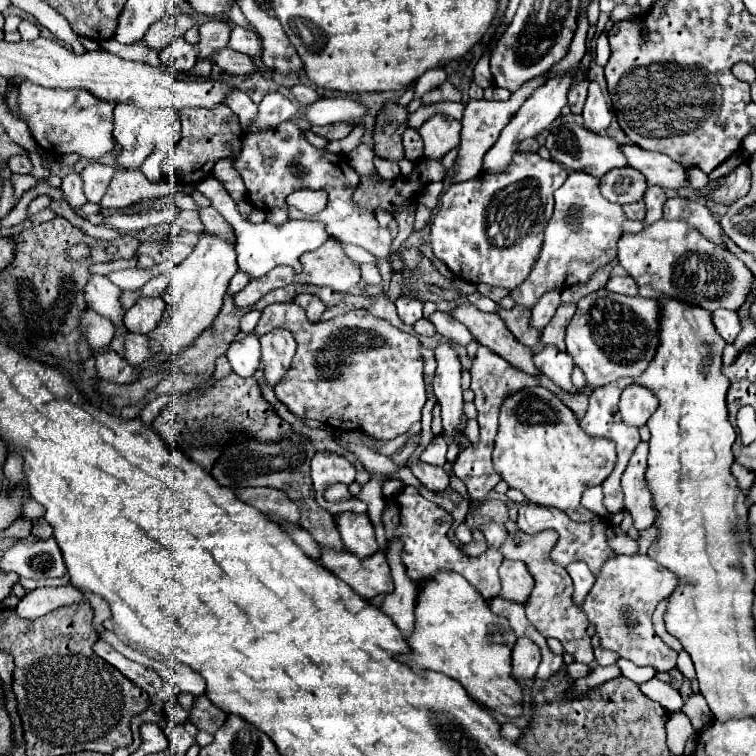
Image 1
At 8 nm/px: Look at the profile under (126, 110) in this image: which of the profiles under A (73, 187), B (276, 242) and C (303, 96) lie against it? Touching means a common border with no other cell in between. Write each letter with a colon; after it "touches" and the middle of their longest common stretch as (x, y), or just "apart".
A: apart
B: apart
C: apart

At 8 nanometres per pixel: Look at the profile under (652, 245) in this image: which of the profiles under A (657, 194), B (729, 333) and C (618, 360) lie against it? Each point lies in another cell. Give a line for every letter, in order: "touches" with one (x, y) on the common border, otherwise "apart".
A: touches (653, 223)
B: touches (725, 308)
C: touches (649, 298)

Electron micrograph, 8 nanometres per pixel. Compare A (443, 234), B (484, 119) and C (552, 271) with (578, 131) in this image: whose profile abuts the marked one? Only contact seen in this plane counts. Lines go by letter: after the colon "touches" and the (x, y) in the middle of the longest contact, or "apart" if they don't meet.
A: touches (560, 164)
B: apart
C: touches (586, 172)

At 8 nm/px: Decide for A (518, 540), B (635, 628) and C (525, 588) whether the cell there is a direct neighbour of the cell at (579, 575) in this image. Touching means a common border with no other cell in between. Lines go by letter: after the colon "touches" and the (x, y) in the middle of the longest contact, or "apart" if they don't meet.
A: touches (573, 588)
B: touches (588, 590)
C: apart

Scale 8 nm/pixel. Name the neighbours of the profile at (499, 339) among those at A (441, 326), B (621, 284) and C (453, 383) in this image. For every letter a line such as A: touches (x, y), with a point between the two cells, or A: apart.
A: touches (462, 325)
B: apart
C: apart

